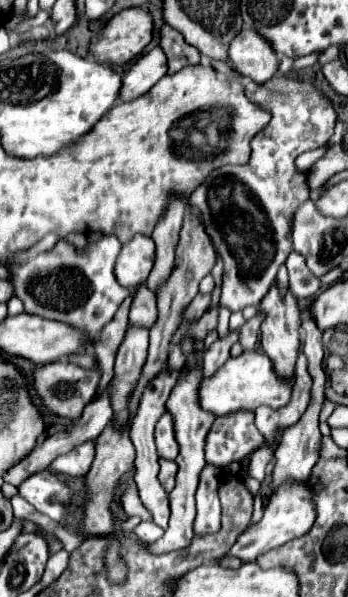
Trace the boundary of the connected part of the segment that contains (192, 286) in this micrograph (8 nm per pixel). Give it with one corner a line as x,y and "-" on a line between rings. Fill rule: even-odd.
186,210
184,214
184,224
180,230
180,246
176,248
176,268
172,268
172,276
160,284
160,288
156,288
156,298
158,298
158,320
156,324
150,328
150,348
148,348
148,360
142,368
142,378
138,382
138,388
128,404
130,408
130,420
136,414
136,406
138,406
138,398
144,392
144,388
148,386
148,382
162,370
164,360
168,358
168,346
170,346
170,338
174,336
176,328
182,324
182,316
180,312
192,302
192,298
198,294
198,284
204,276
210,274
212,266
216,264
216,250
210,242
210,236
206,234
204,226
200,224
200,220
196,216
190,214
190,210

